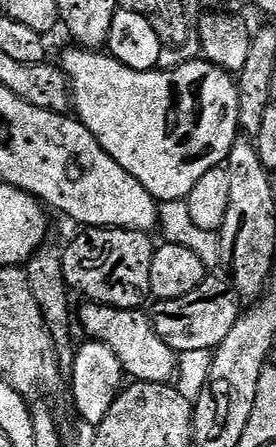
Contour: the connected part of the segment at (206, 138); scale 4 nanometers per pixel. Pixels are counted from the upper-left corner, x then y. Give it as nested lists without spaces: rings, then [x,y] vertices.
[[[72,48],[59,59],[69,80],[71,106],[78,122],[99,140],[103,152],[115,164],[127,168],[158,203],[179,202],[188,198],[191,188],[211,168],[228,159],[239,137],[239,92],[234,75],[206,60],[184,62],[174,70],[132,70],[108,53]]]

